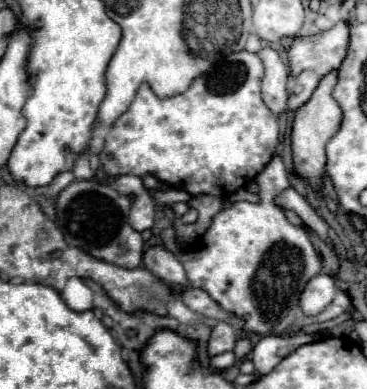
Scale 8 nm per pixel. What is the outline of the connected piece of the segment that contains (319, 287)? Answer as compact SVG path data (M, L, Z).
M319 273L315 275L303 289L301 297L299 297L299 305L303 309L305 315L317 315L321 313L335 297L337 285L335 279L331 275Z

